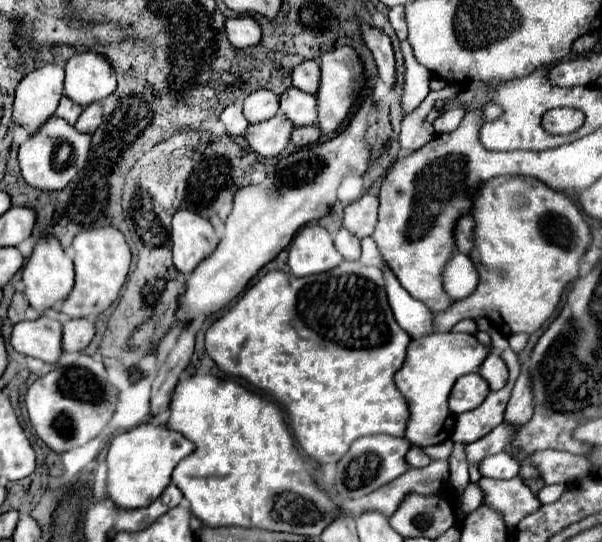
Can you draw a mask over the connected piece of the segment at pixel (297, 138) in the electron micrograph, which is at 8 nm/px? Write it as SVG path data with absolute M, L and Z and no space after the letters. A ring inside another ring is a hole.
M312 124L312 126L302 126L302 128L294 128L292 132L292 144L302 148L302 146L310 146L310 144L316 144L322 136L322 130Z

